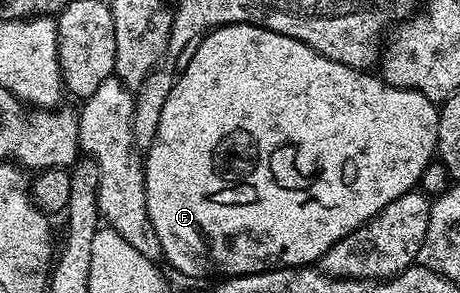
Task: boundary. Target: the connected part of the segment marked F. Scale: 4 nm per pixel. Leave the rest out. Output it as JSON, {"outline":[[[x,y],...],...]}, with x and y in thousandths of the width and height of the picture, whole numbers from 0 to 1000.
{"outline":[[[483,85],[474,99],[461,99],[428,143],[422,184],[413,195],[413,215],[404,239],[385,253],[374,311],[357,352],[357,379],[348,392],[348,433],[343,461],[335,485],[326,491],[324,519],[313,536],[313,573],[317,584],[317,703],[326,734],[326,768],[335,775],[335,795],[350,823],[352,867],[359,881],[370,877],[372,904],[389,918],[404,945],[448,945],[454,932],[483,932],[491,945],[526,945],[533,932],[576,932],[583,918],[602,918],[607,911],[674,911],[685,898],[698,894],[713,853],[717,853],[733,823],[748,816],[774,775],[783,775],[800,747],[809,747],[837,706],[841,686],[870,679],[870,666],[893,655],[915,621],[922,584],[946,546],[948,512],[952,505],[952,392],[954,362],[946,348],[933,345],[920,317],[909,317],[900,304],[872,304],[852,297],[846,283],[830,273],[828,259],[811,246],[789,242],[785,235],[754,235],[748,215],[730,215],[704,188],[696,188],[678,160],[670,160],[661,143],[635,133],[626,119],[609,119],[600,106],[583,106],[574,92],[554,85]]]}

